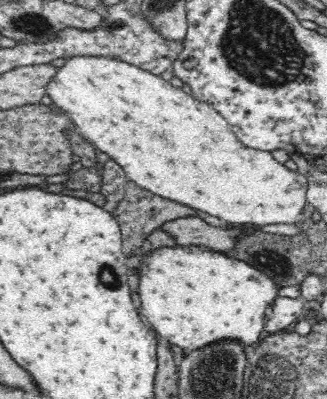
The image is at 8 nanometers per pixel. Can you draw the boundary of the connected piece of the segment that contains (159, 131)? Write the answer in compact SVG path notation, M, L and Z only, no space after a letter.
M84 54L84 56L68 56L68 58L64 59L63 65L56 70L56 74L50 78L50 82L47 82L46 95L56 107L60 107L66 113L66 116L70 118L70 123L74 125L74 130L80 134L80 137L94 145L94 148L98 148L98 150L108 154L109 158L118 163L124 169L126 176L137 186L170 201L184 204L206 214L212 214L212 216L216 216L222 222L232 225L259 228L268 224L296 224L298 216L303 214L307 204L307 189L310 184L307 176L299 171L289 170L282 163L276 161L268 151L256 150L247 147L244 143L240 144L241 141L232 132L226 119L220 116L218 111L210 107L208 103L194 98L182 91L180 87L174 87L170 81L162 79L161 75L148 72L144 68L124 62L124 60L114 58L113 56L88 56Z

